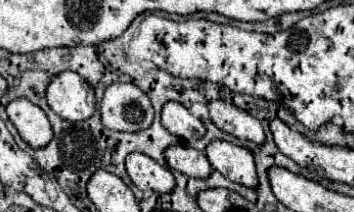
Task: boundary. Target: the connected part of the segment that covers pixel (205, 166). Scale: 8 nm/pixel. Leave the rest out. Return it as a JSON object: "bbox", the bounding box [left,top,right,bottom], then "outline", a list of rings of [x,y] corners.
{"bbox":[165,145,211,179],"outline":[[[171,145],[165,149],[165,161],[171,169],[181,171],[183,175],[189,177],[199,177],[205,179],[211,173],[211,163],[205,157],[205,151],[199,149],[191,149],[187,145]]]}

